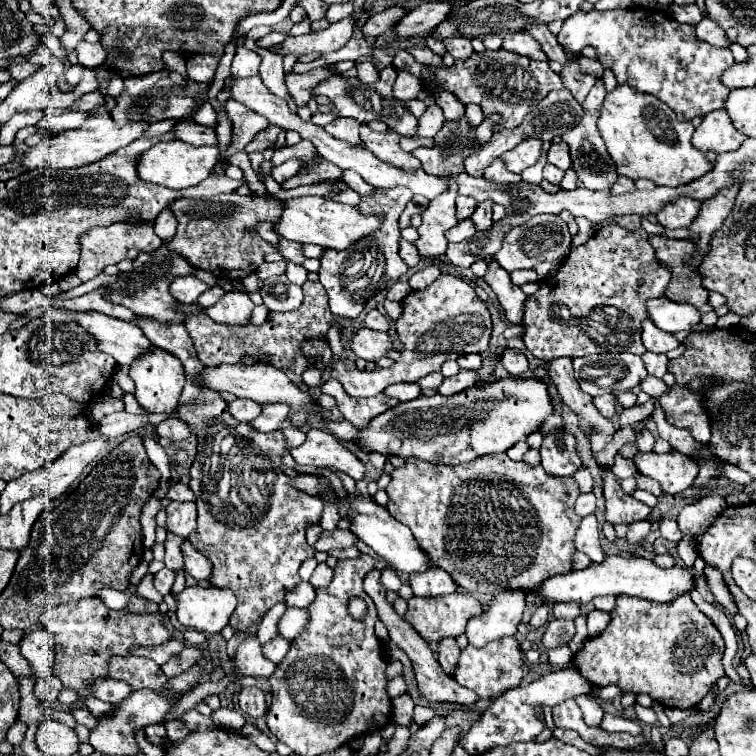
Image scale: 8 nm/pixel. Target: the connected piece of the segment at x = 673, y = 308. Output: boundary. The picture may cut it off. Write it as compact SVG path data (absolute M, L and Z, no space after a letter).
M664 296L652 298L646 304L648 318L656 324L656 328L664 332L678 332L678 330L692 330L700 322L700 312L692 308L690 304L678 304L672 300L666 300Z

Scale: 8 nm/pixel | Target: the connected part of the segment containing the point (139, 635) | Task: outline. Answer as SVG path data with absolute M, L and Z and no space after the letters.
M100 598L76 600L72 604L62 604L50 610L44 610L40 616L42 626L52 632L56 642L56 664L54 674L62 680L66 688L78 692L80 698L88 698L88 684L94 678L106 678L108 674L108 658L110 656L126 656L132 644L156 646L170 640L170 632L164 628L162 614L146 614L132 616L128 612L116 612L102 604Z

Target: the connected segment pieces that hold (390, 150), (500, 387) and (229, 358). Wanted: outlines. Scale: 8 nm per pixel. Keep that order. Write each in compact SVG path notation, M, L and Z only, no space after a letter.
M362 124L360 126L360 140L380 160L390 162L402 170L414 170L414 168L422 166L420 160L416 160L412 154L408 154L400 148L400 136L392 130L374 132L368 124Z
M502 378L486 386L472 386L454 396L420 396L410 402L400 402L396 408L382 412L374 420L370 420L368 428L358 430L358 446L366 452L380 452L384 456L400 456L400 458L420 458L432 464L464 464L476 460L484 454L506 452L520 440L526 440L530 432L540 430L540 422L550 416L552 402L546 390L546 384L540 380L526 378Z
M304 282L304 302L294 312L278 314L274 312L272 318L260 326L254 324L242 324L242 326L228 326L228 324L216 324L212 322L206 312L200 312L196 304L182 306L184 312L184 326L194 342L194 348L198 352L198 360L204 366L218 366L218 364L238 364L244 354L258 358L268 356L272 360L272 366L282 370L292 370L298 376L314 364L314 360L320 356L324 364L332 362L332 350L326 342L326 332L330 328L330 322L340 322L342 330L350 324L348 318L338 318L328 308L328 296L320 282Z

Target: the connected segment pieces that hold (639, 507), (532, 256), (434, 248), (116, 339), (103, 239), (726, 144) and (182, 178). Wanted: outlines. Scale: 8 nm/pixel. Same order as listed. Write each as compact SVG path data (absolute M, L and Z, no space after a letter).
M602 470L604 478L604 498L606 498L606 522L610 524L632 524L636 520L648 518L652 508L648 508L644 502L638 502L630 494L622 490L622 486L616 482L616 476L612 470Z
M538 214L538 216L530 218L526 224L514 226L502 238L502 248L496 252L496 262L506 272L514 272L514 270L532 268L538 262L560 260L560 256L568 250L570 240L572 240L572 236L568 232L568 226L566 226L566 222L560 216L556 216L556 214Z
M452 182L450 188L446 192L442 192L438 198L434 198L428 204L428 208L422 212L422 224L418 226L420 238L414 242L420 256L434 258L434 256L442 256L446 252L448 240L446 240L444 232L458 224L456 206L454 206L456 196L458 196L456 184Z
M46 310L46 312L42 314L42 320L44 320L46 324L78 322L88 334L94 336L96 346L100 348L100 352L114 356L114 360L116 360L118 364L126 364L126 366L130 366L132 360L136 360L138 356L142 356L142 354L152 346L152 342L140 332L140 328L136 328L136 326L130 324L130 322L122 322L122 320L118 320L118 318L106 316L106 314L102 314L102 312L60 312L60 310Z
M144 222L144 224L112 224L108 228L92 228L86 236L82 236L82 252L80 252L80 262L74 270L74 274L86 282L98 276L106 266L118 264L120 260L136 260L138 254L142 252L156 252L162 246L162 240L154 234L154 224Z
M722 108L722 110L702 116L700 126L694 130L692 146L698 148L700 152L724 154L724 152L738 150L744 140L746 140L746 136L740 134L732 126L728 112Z
M180 140L158 142L152 148L148 148L148 152L140 154L140 160L136 162L136 166L138 166L136 172L138 172L140 180L144 180L144 182L182 190L182 188L198 186L212 172L214 164L216 164L216 154L218 154L216 146L192 146L192 144L186 144Z

